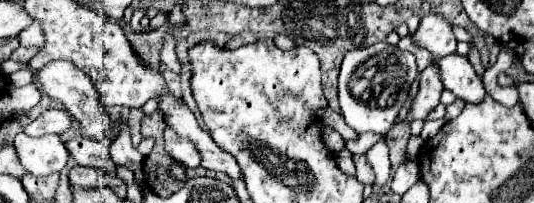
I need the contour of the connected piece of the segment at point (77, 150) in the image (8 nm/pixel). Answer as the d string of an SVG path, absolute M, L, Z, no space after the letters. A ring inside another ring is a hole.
M76 137L70 141L64 141L68 147L68 153L74 157L78 165L88 165L88 167L98 167L102 171L114 173L116 165L110 159L110 143L112 139L106 141L86 141L86 137Z

